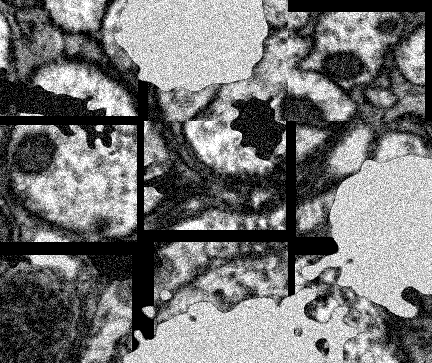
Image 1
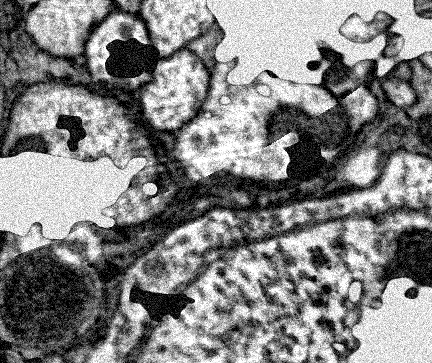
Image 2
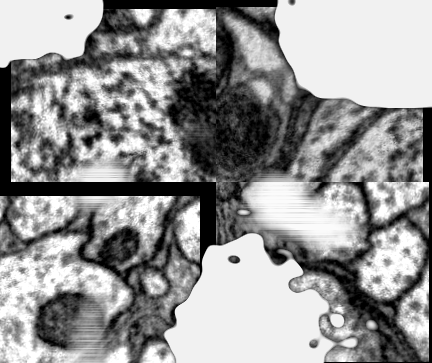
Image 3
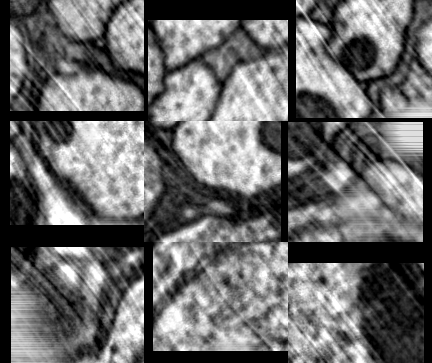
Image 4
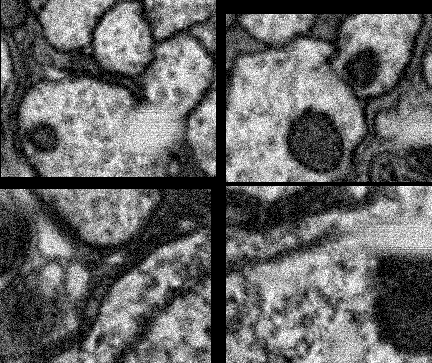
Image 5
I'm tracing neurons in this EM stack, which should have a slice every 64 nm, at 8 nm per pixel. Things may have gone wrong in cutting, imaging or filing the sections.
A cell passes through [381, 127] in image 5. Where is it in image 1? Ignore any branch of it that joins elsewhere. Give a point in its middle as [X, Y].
[378, 95]

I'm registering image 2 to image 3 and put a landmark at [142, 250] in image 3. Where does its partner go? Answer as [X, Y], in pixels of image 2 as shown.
[355, 75]

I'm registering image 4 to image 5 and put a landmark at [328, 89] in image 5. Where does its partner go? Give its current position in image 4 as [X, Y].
[325, 71]

